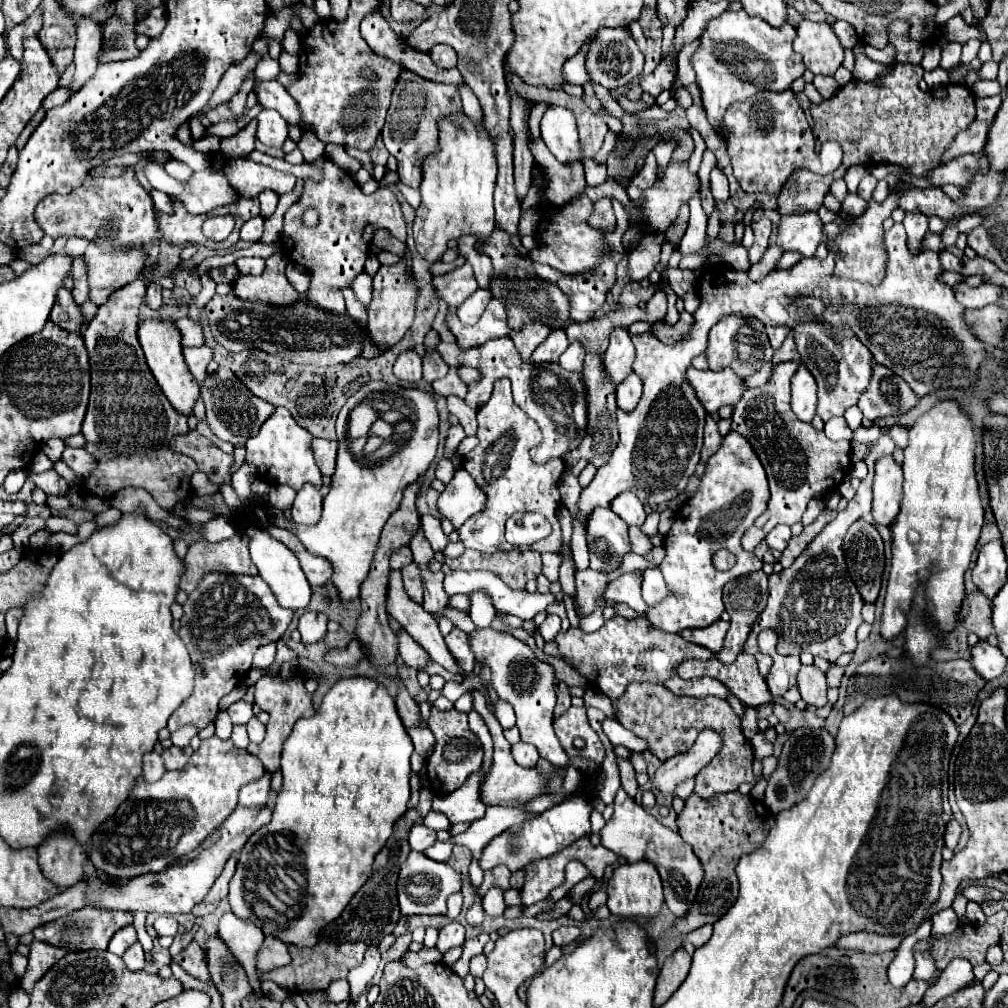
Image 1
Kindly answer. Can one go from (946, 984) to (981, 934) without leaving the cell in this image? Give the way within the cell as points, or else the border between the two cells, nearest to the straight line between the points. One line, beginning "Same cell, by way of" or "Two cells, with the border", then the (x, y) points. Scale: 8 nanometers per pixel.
Two cells, with the border (939, 972), (942, 972), (948, 966), (948, 963), (950, 963), (950, 961), (952, 961), (952, 959), (955, 958), (968, 959), (968, 961), (974, 966)

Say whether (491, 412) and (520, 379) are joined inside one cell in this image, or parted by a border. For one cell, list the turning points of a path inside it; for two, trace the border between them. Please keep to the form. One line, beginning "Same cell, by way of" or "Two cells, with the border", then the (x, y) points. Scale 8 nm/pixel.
Two cells, with the border (477, 410), (489, 401), (494, 383), (499, 378), (510, 379), (514, 402), (528, 417), (534, 419), (542, 430), (543, 439), (540, 445)

